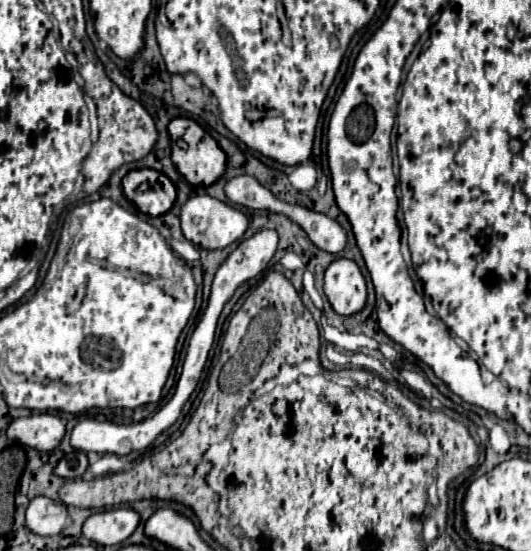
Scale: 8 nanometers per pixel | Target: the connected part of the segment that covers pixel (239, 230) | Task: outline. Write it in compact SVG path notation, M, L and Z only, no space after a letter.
M191 196L181 208L181 228L183 228L183 236L195 246L201 246L205 250L223 250L245 234L247 216L229 204L219 202L217 198Z

